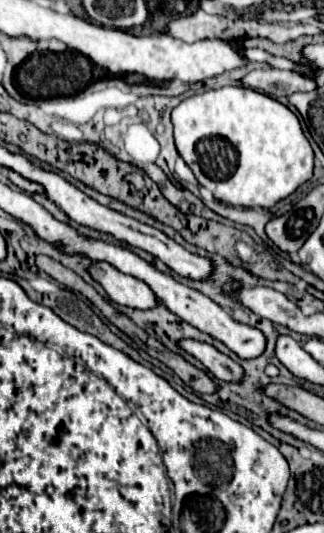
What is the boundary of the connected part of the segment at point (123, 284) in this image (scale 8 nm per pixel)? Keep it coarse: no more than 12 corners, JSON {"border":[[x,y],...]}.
{"border":[[108,262],[88,272],[116,304],[148,310],[158,300],[146,282]]}

